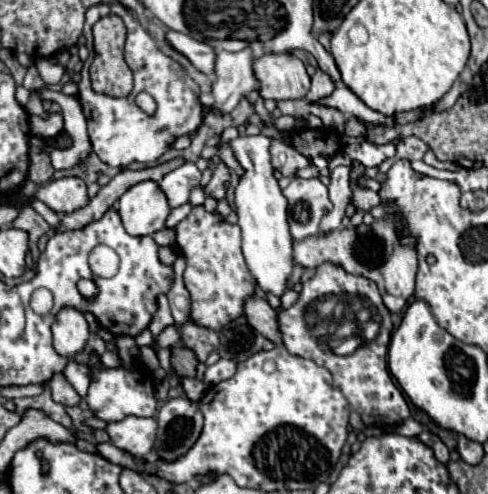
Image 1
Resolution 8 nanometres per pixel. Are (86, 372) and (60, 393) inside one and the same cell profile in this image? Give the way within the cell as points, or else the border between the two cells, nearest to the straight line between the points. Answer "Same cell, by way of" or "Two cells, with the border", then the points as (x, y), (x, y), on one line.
Two cells, with the border (62, 372), (66, 381), (83, 398)

